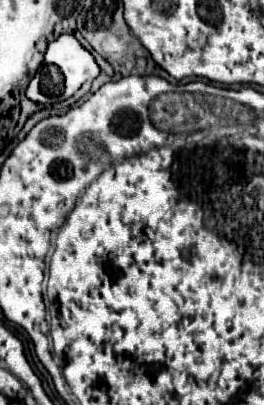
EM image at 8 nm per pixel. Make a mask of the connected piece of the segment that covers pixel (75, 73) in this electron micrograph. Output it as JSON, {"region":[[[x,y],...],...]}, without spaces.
{"region":[[[64,34],[48,44],[48,50],[44,54],[44,64],[40,66],[36,76],[30,80],[26,88],[26,96],[34,104],[52,106],[56,102],[68,100],[84,82],[92,82],[98,74],[100,74],[100,68],[94,62],[92,54],[86,52],[72,34]]]}

